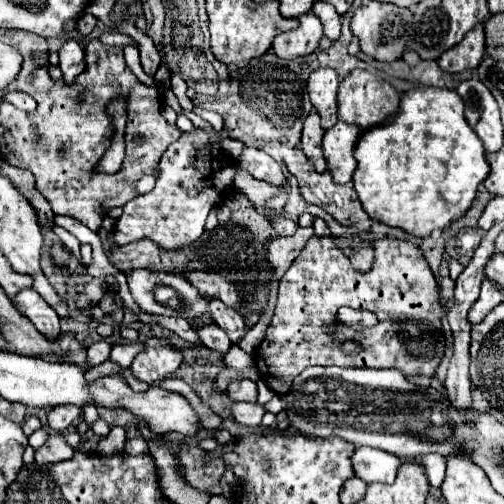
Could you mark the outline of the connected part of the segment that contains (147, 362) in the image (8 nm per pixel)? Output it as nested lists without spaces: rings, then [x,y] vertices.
[[[149,338],[145,350],[139,352],[131,364],[131,374],[141,382],[161,382],[171,378],[179,368],[183,356],[171,346],[163,346],[157,338]]]

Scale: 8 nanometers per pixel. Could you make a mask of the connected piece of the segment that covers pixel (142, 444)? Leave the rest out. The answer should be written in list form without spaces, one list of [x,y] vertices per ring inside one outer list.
[[[142,437],[127,440],[125,443],[125,452],[133,456],[148,453],[148,445]]]

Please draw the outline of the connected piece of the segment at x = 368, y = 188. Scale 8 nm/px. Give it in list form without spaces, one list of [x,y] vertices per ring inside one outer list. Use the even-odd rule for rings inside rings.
[[[431,86],[405,92],[401,96],[399,114],[391,122],[365,130],[357,142],[355,160],[359,164],[353,174],[353,184],[363,210],[371,218],[387,226],[403,228],[413,236],[429,236],[433,230],[443,230],[461,218],[477,198],[479,184],[489,176],[485,148],[465,120],[463,100],[459,100],[455,90]]]

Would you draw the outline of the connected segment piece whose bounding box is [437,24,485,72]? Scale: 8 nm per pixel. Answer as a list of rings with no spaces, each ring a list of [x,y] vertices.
[[[477,24],[471,32],[467,32],[467,36],[463,36],[457,48],[449,48],[447,52],[443,52],[443,56],[437,62],[445,72],[463,72],[479,66],[483,54],[485,54],[485,34],[483,24]]]

